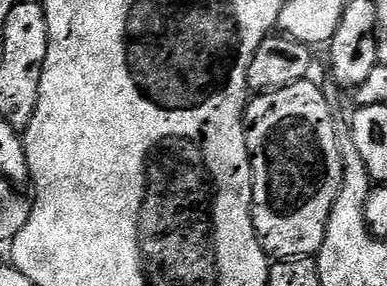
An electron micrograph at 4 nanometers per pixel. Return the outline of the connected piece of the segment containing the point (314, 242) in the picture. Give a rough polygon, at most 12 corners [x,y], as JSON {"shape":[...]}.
{"shape":[[312,80],[244,111],[269,259],[322,248],[342,180]]}

